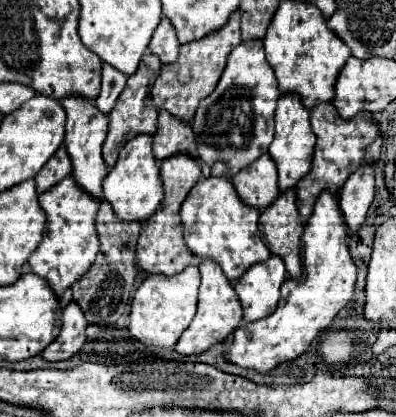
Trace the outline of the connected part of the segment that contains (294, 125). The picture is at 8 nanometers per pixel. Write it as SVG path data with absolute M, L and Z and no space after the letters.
M281 94L275 110L275 140L269 146L269 154L277 164L279 188L295 188L299 178L303 178L311 168L311 152L315 148L315 134L309 124L309 110L297 94Z

